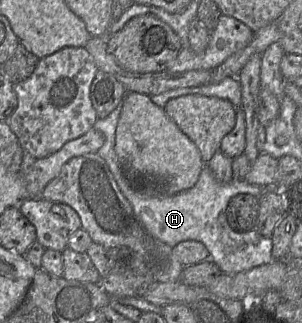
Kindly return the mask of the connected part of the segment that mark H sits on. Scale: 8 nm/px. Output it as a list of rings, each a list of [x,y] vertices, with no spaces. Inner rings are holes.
[[[122,102],[107,117],[96,120],[94,128],[104,136],[104,143],[97,153],[107,163],[117,186],[150,235],[171,247],[187,240],[202,242],[210,253],[210,259],[224,274],[248,271],[273,261],[272,238],[263,237],[256,229],[243,233],[236,232],[230,227],[226,215],[226,209],[232,197],[245,193],[259,198],[265,190],[263,187],[249,184],[241,179],[232,179],[226,183],[219,182],[206,166],[193,187],[176,194],[166,194],[166,191],[160,192],[135,186],[121,167],[114,151],[116,127],[121,111]]]

